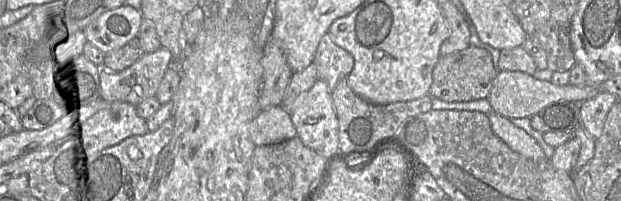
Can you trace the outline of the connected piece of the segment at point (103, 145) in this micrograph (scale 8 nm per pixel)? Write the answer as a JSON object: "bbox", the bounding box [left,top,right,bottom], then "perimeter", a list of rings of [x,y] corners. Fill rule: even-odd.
{"bbox":[69,102,148,161],"perimeter":[[[112,102],[101,108],[84,127],[74,132],[69,141],[78,157],[88,161],[107,148],[129,137],[144,135],[148,131],[147,121],[138,116],[136,106],[128,102]]]}

